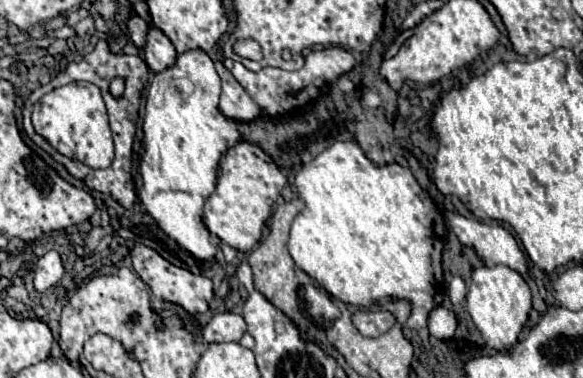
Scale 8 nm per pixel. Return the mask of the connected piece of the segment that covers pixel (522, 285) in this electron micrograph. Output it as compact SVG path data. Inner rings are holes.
M505 265L497 267L479 267L473 271L473 279L467 293L467 313L471 315L475 327L483 335L485 343L491 349L507 351L517 343L517 337L529 319L531 311L531 289L527 281L513 269Z

